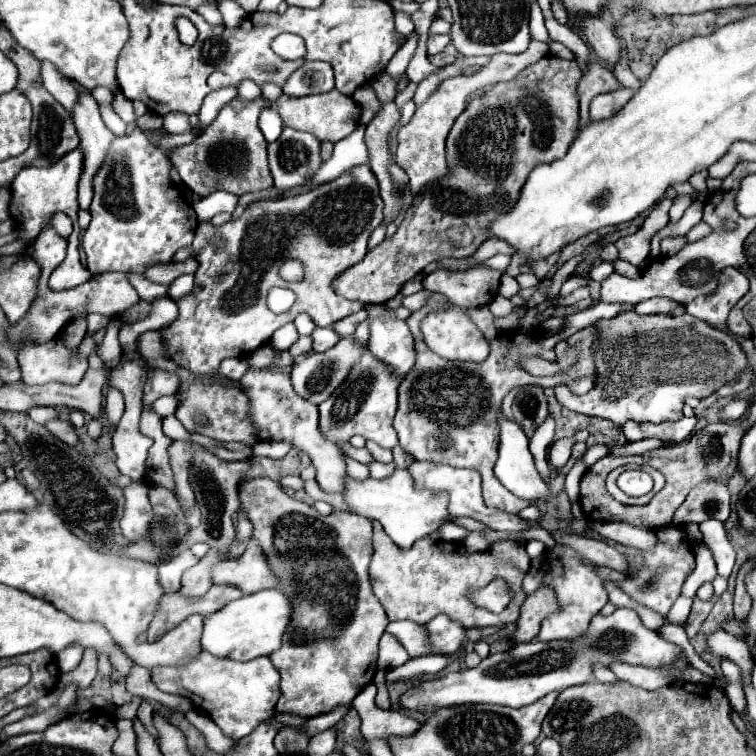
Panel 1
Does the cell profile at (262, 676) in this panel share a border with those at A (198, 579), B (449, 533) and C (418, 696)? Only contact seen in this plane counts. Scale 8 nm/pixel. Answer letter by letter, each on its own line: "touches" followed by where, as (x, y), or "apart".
A: apart
B: apart
C: apart

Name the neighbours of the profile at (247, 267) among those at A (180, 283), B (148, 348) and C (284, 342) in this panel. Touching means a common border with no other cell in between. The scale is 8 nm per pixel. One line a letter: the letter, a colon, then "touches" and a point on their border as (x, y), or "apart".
A: touches (189, 292)
B: touches (175, 363)
C: touches (277, 329)

